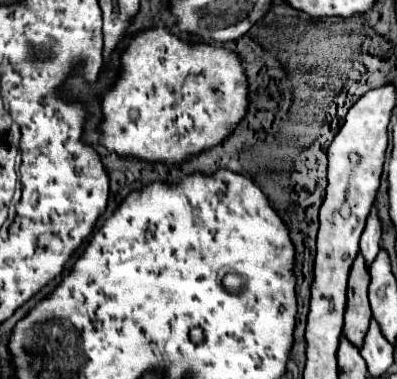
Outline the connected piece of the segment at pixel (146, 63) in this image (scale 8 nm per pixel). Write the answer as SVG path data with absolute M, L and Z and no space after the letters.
M150 29L136 35L136 39L128 45L128 51L122 55L122 73L112 89L104 93L104 123L100 141L120 155L134 155L146 161L180 163L190 155L222 143L246 115L246 107L248 83L242 61L234 53L214 45L190 45L166 29Z

